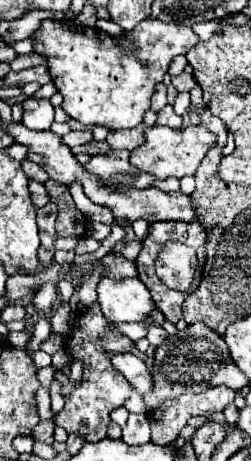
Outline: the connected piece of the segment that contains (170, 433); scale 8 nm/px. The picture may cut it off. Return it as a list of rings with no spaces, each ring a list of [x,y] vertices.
[[[215,386],[203,394],[183,394],[173,400],[165,400],[159,408],[147,414],[151,424],[151,442],[171,444],[191,416],[211,416],[223,412],[233,404],[235,392],[227,386]]]

